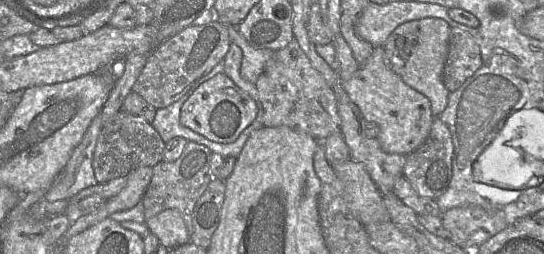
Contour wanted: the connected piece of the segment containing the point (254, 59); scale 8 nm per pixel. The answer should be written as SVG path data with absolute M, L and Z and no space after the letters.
M226 26L231 42L238 45L243 53L243 59L240 68L241 77L250 83L256 84L266 64L275 54L275 51L271 49L258 49L253 47L242 36L237 26Z

